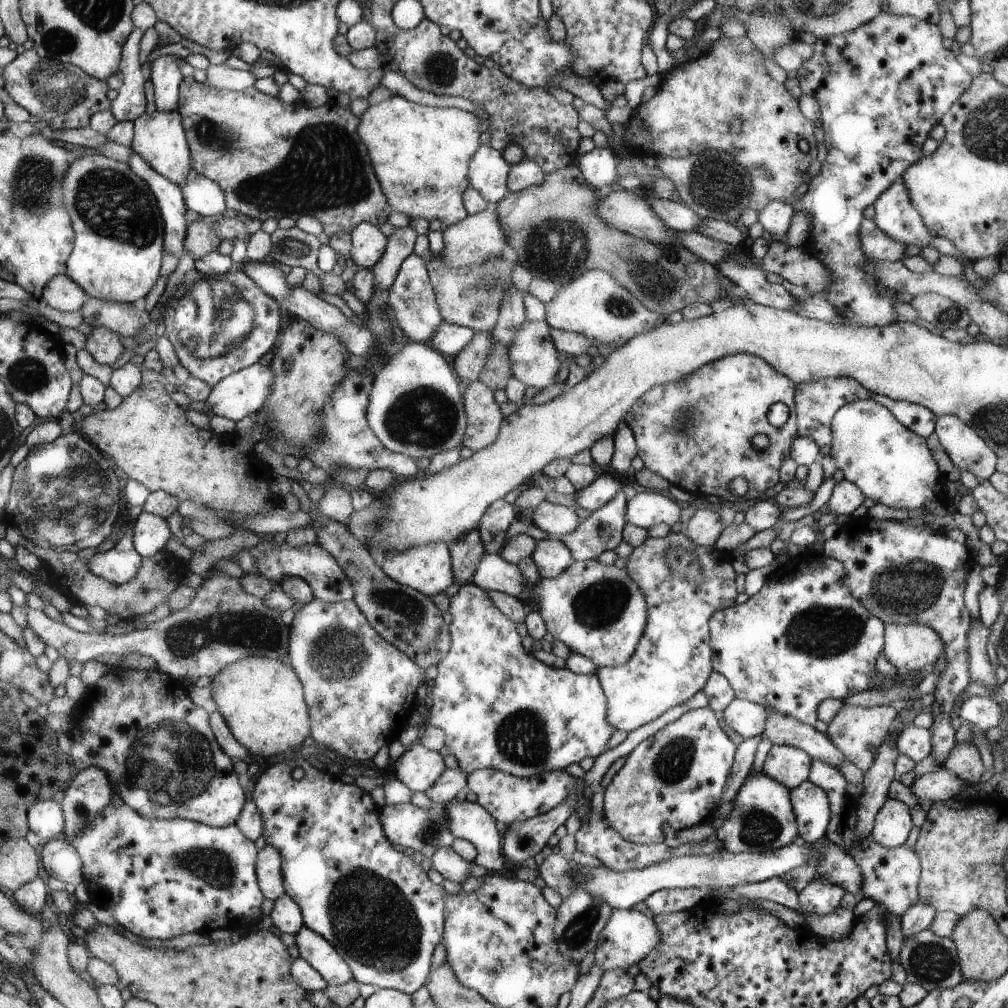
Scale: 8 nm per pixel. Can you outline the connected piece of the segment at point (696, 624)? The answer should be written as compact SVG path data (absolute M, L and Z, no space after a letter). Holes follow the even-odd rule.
M671 531L664 537L646 538L644 543L628 556L625 568L626 573L636 580L636 584L640 586L640 590L647 598L648 624L635 655L632 655L627 664L618 667L598 667L595 676L599 678L603 692L607 696L608 722L615 730L629 734L703 691L714 671L714 650L711 648L712 616L714 612L734 605L734 598L738 592L734 588L736 574L730 564L730 554L718 552L714 546L696 545L683 533L676 534ZM668 548L684 548L696 554L700 564L700 574L698 574L700 582L692 582L674 574L674 570L668 566Z

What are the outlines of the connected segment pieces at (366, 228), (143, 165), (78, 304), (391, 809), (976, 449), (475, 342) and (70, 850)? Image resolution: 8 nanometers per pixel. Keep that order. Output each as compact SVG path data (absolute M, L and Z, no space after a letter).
M368 222L361 223L351 231L352 249L350 264L356 264L366 269L372 269L387 250L388 238Z
M132 152L128 163L136 176L147 182L152 193L155 194L156 200L159 201L166 229L164 232L164 256L170 254L170 256L180 259L184 255L184 240L187 239L186 224L188 224L183 190L152 169L152 166L136 152Z
M57 275L43 289L40 299L62 313L80 311L89 295L66 275Z
M412 802L383 806L379 816L383 834L392 844L404 846L405 849L411 848L417 857L425 856L432 860L438 848L451 847L456 840L456 836L448 828L448 816L444 812L444 806L446 804L440 802L432 802L432 807L428 810L414 806Z
M958 416L937 417L935 433L956 469L972 472L979 481L989 480L997 472L997 457L992 448Z
M477 332L474 338L454 357L456 372L466 385L480 381L484 364L492 348L492 338L491 332Z
M65 837L47 842L40 856L47 876L76 887L83 883L80 854Z

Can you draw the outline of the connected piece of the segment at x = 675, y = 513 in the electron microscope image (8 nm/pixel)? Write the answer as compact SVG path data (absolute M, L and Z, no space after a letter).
M639 489L639 493L628 500L626 520L634 526L650 530L656 524L670 524L680 520L682 508L678 502L668 498L668 493Z

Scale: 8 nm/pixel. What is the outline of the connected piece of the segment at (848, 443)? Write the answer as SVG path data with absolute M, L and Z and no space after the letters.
M858 400L846 404L836 412L831 421L832 447L830 456L836 462L836 468L842 470L844 479L856 484L865 498L871 498L875 504L902 510L922 509L923 512L937 502L947 498L946 476L940 474L938 464L932 458L932 452L926 446L926 440L918 433L911 432L891 413L891 410L872 400Z

